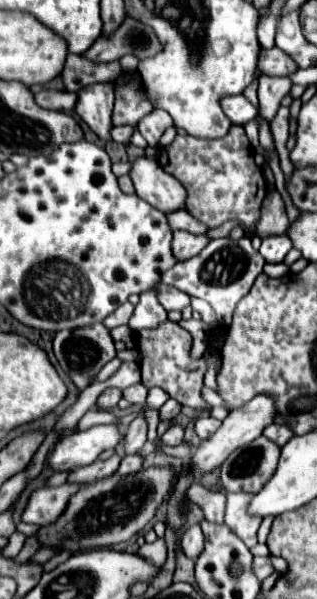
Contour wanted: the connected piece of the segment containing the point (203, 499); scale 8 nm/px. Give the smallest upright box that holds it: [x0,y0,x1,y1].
[187,483,225,523]

